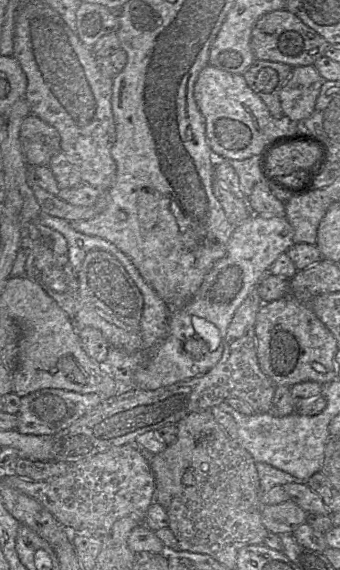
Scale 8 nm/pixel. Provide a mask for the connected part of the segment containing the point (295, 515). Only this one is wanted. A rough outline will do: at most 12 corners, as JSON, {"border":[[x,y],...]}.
{"border":[[292,500],[261,508],[268,532],[292,533],[306,511]]}

